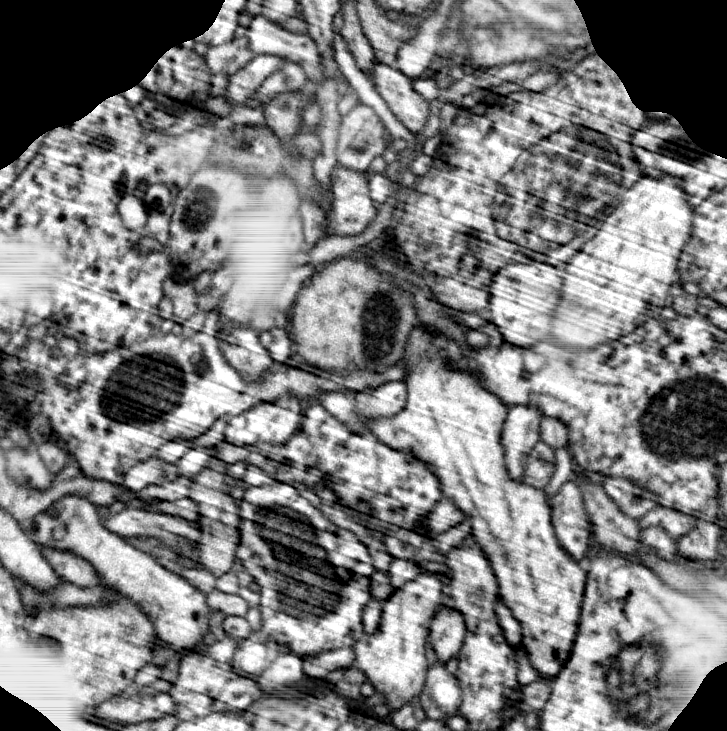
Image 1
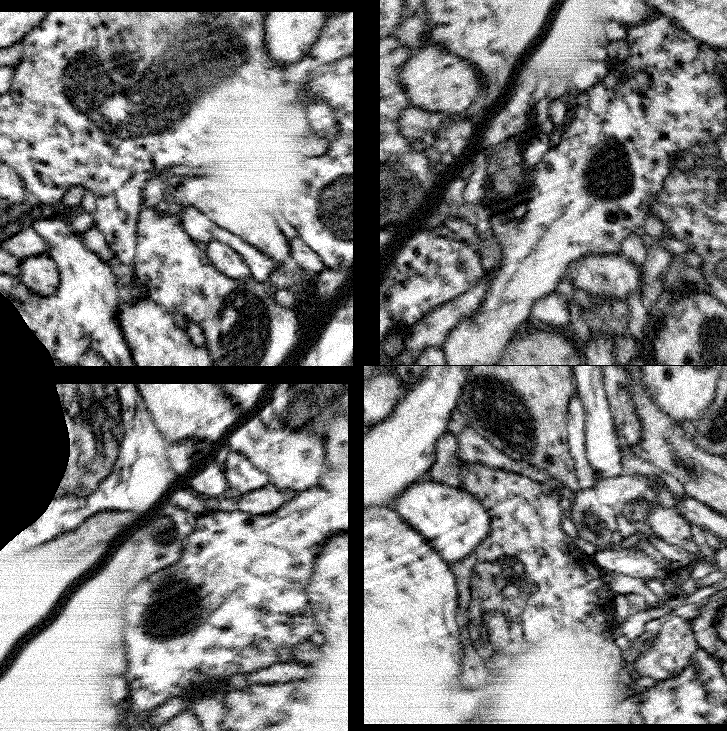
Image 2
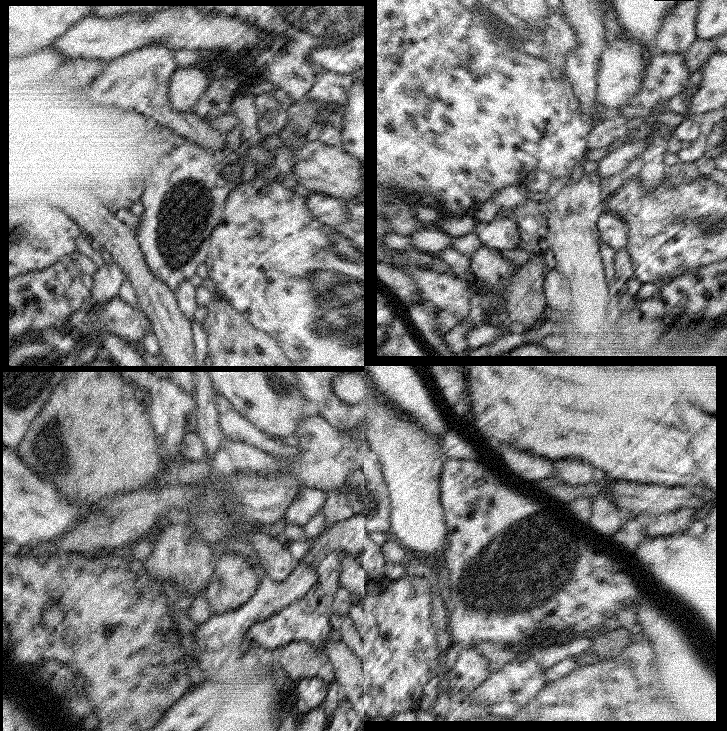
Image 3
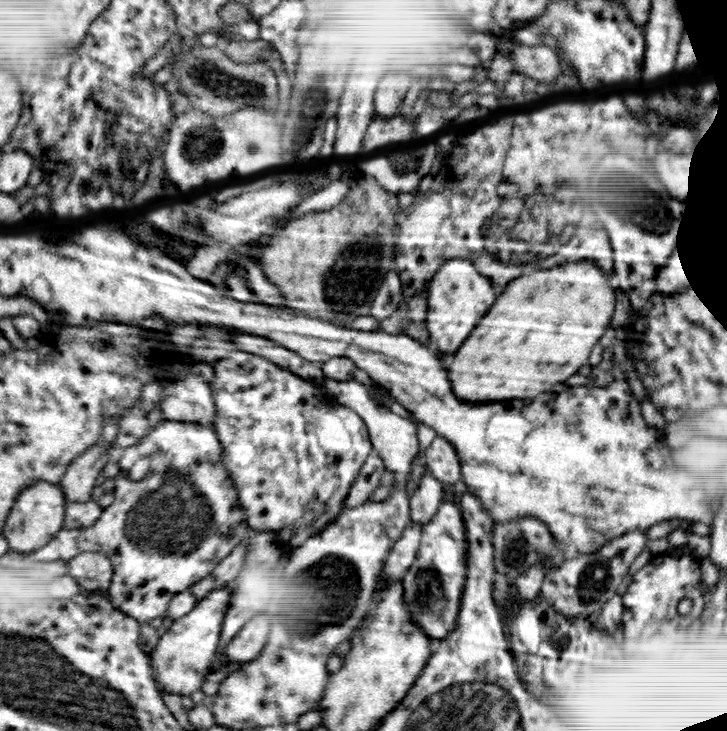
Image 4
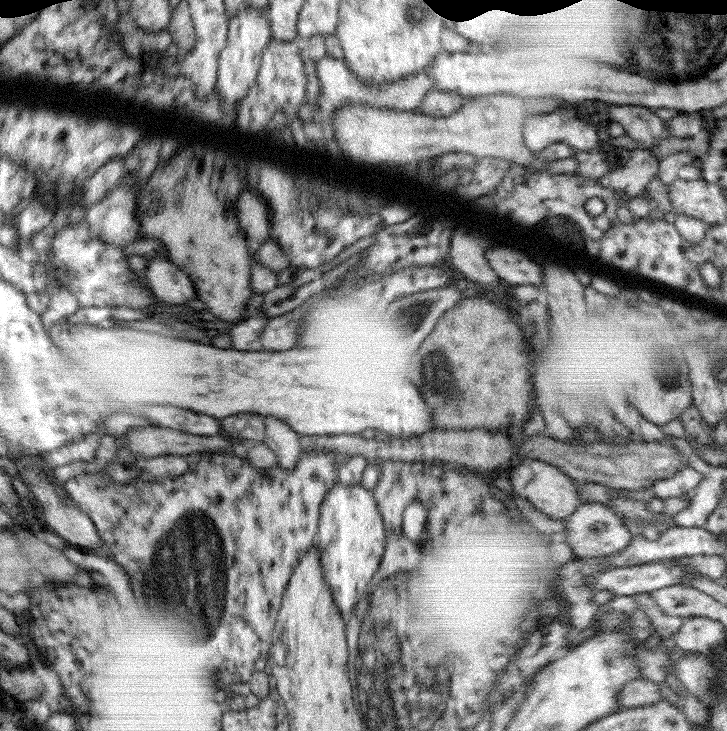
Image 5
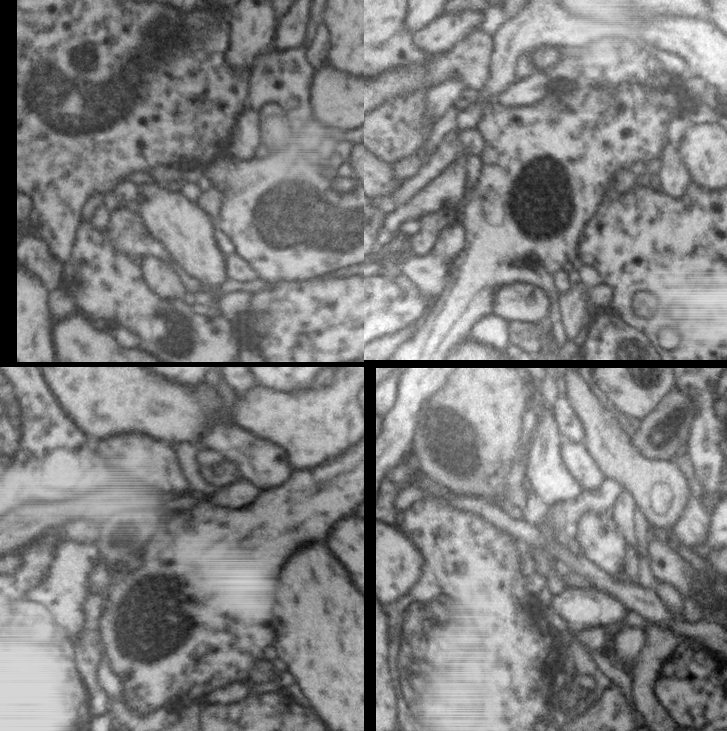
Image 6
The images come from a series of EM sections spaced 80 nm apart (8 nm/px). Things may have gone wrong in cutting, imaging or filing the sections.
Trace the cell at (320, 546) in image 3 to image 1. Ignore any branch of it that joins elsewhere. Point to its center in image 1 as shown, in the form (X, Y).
(227, 58)

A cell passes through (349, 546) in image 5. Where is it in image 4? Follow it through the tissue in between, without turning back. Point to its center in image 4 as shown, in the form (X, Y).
(457, 298)

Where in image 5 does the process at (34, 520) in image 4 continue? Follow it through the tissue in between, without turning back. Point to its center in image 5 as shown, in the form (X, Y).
(359, 136)

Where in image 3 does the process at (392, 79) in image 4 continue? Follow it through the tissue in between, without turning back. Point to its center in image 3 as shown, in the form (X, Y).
(234, 584)

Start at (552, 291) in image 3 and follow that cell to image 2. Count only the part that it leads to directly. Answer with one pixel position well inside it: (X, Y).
(227, 260)

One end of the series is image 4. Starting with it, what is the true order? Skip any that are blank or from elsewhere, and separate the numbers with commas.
4, 2, 6, 1, 5, 3

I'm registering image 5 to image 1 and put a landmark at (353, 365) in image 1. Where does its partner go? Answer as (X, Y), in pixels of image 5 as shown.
(444, 338)

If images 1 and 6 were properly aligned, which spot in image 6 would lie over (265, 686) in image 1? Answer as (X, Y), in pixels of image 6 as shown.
(247, 121)

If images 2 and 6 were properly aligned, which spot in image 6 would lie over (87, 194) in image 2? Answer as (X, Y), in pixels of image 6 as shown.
(32, 195)

